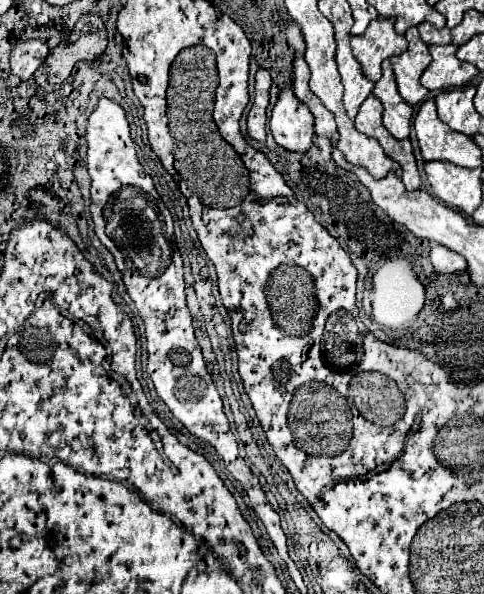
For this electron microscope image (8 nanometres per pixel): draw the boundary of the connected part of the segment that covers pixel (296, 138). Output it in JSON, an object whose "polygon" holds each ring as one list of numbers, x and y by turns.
{"polygon":[[284,88,270,116,270,132,278,146,290,152,306,152,314,138,314,120,310,110,298,102,292,88]]}

